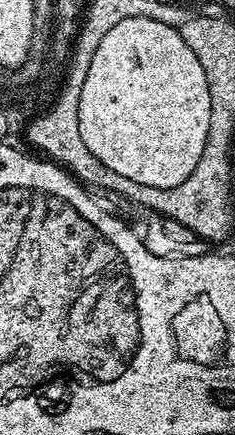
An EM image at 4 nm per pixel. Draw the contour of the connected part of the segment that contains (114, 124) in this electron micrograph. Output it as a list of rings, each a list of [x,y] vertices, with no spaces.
[[[160,17],[128,18],[119,20],[119,24],[109,26],[102,33],[99,44],[91,56],[87,76],[83,80],[77,115],[83,144],[87,144],[87,148],[91,148],[95,157],[103,164],[107,164],[107,168],[119,172],[119,176],[127,176],[127,180],[135,180],[135,184],[147,184],[150,188],[175,188],[175,184],[183,184],[183,180],[187,180],[187,176],[195,172],[195,164],[199,164],[199,156],[203,156],[203,144],[207,144],[207,132],[211,128],[211,92],[207,92],[207,76],[203,76],[203,67],[200,66],[195,52],[187,48],[187,40],[183,40],[180,29],[169,27]]]

